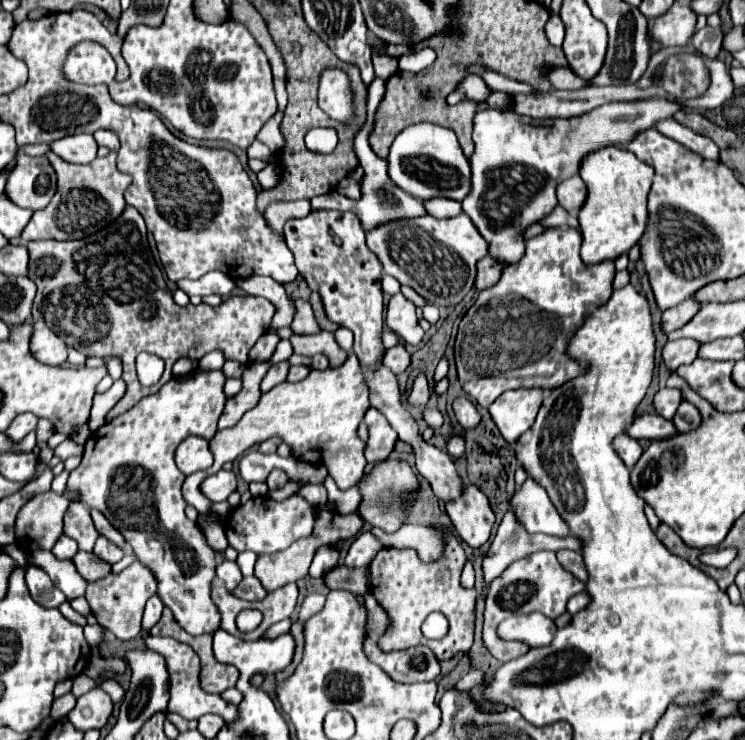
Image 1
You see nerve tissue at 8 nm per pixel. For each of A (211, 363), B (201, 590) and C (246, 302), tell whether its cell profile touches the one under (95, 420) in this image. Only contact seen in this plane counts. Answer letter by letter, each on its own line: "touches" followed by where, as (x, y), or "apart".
A: apart
B: touches (99, 427)
C: touches (120, 399)

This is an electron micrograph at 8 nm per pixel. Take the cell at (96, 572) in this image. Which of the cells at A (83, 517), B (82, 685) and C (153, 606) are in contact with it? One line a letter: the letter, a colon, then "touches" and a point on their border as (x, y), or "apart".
A: touches (86, 551)
B: apart
C: apart

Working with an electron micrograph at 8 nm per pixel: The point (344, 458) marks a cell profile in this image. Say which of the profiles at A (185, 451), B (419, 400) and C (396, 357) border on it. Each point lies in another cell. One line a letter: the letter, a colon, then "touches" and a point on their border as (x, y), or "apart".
A: touches (212, 455)
B: apart
C: apart

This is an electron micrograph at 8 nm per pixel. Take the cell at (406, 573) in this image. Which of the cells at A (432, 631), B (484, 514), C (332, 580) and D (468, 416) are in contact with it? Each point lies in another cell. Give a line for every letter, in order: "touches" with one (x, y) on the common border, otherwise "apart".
A: touches (425, 620)
B: touches (456, 534)
C: touches (368, 577)
D: apart

